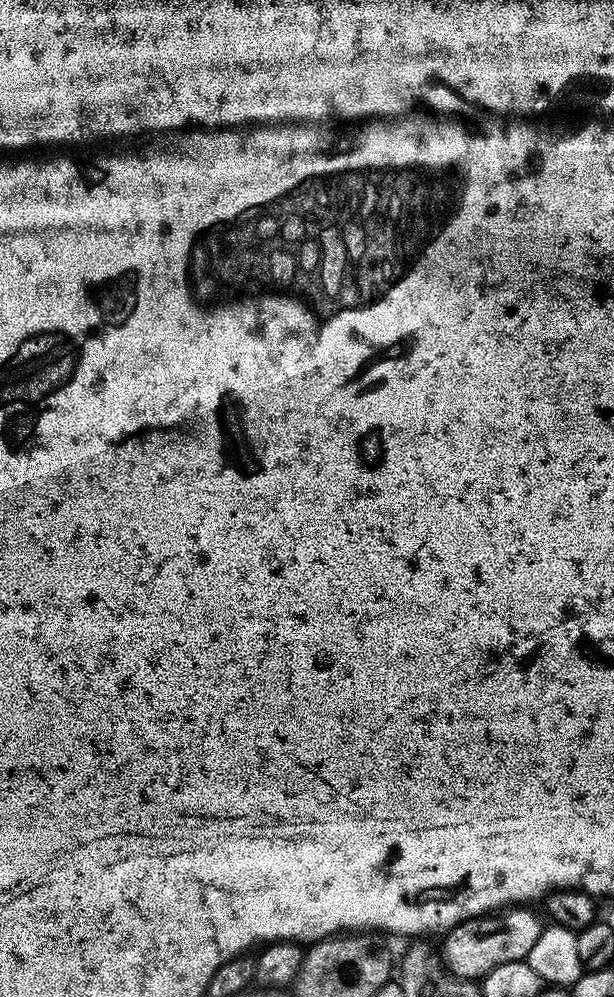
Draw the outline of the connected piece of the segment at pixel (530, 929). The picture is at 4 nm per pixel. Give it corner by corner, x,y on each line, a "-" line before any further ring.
513,906
507,910
477,916
475,920
467,920
458,926
448,929
442,948
442,960
461,980
479,981
494,966
502,966
502,962
527,960
534,942
538,942
538,934
546,924
543,919
532,913
528,906

